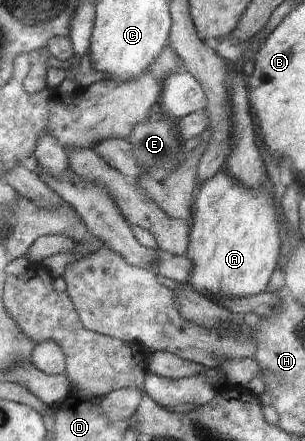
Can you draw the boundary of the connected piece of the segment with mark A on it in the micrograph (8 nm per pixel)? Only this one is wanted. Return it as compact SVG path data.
M221 170L213 179L199 183L193 199L193 211L190 221L191 245L187 255L195 264L195 269L189 279L199 292L215 299L235 299L257 295L269 285L269 277L277 265L277 255L281 253L281 227L279 213L273 203L273 186L265 185L265 189L249 189L242 183L237 183L233 175Z

